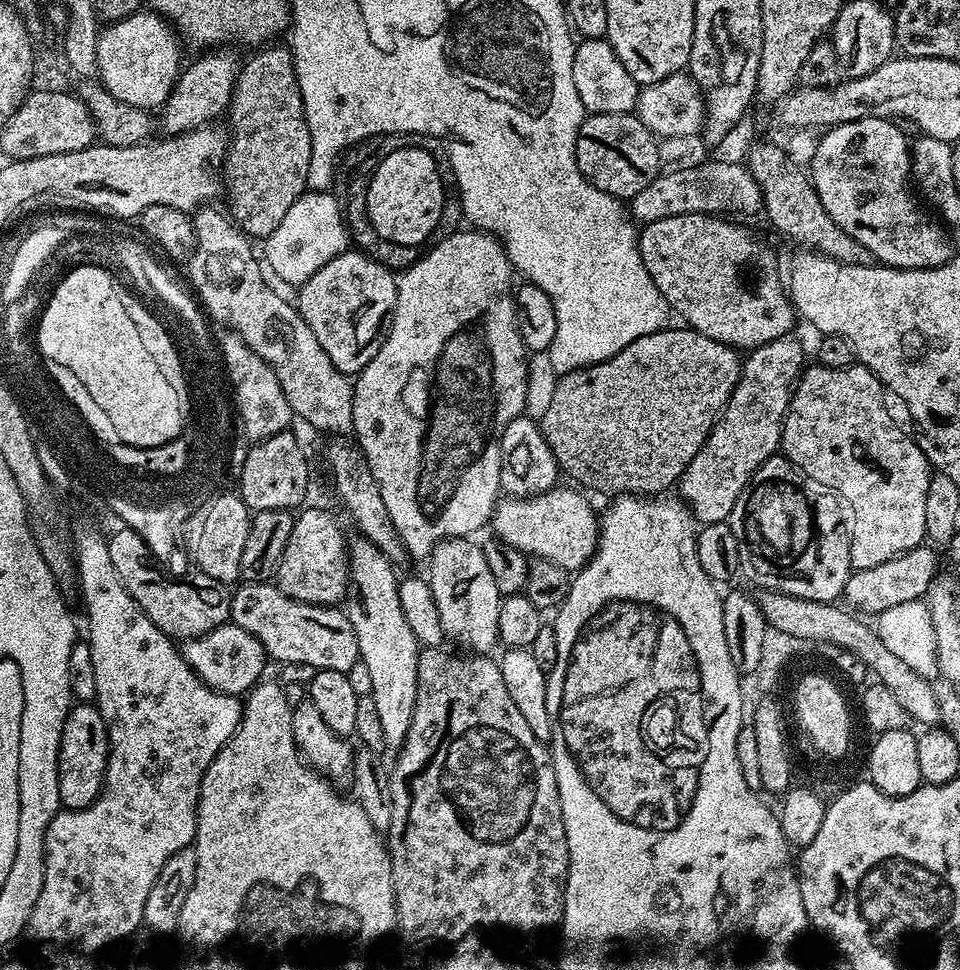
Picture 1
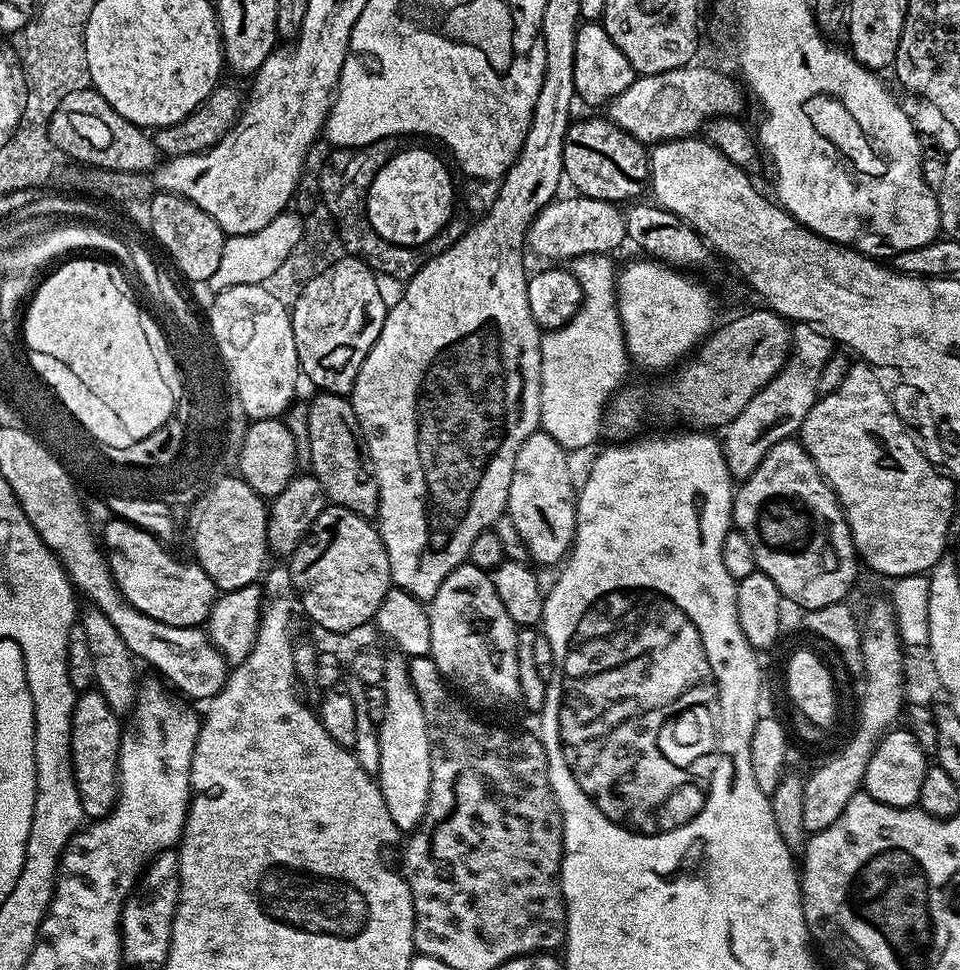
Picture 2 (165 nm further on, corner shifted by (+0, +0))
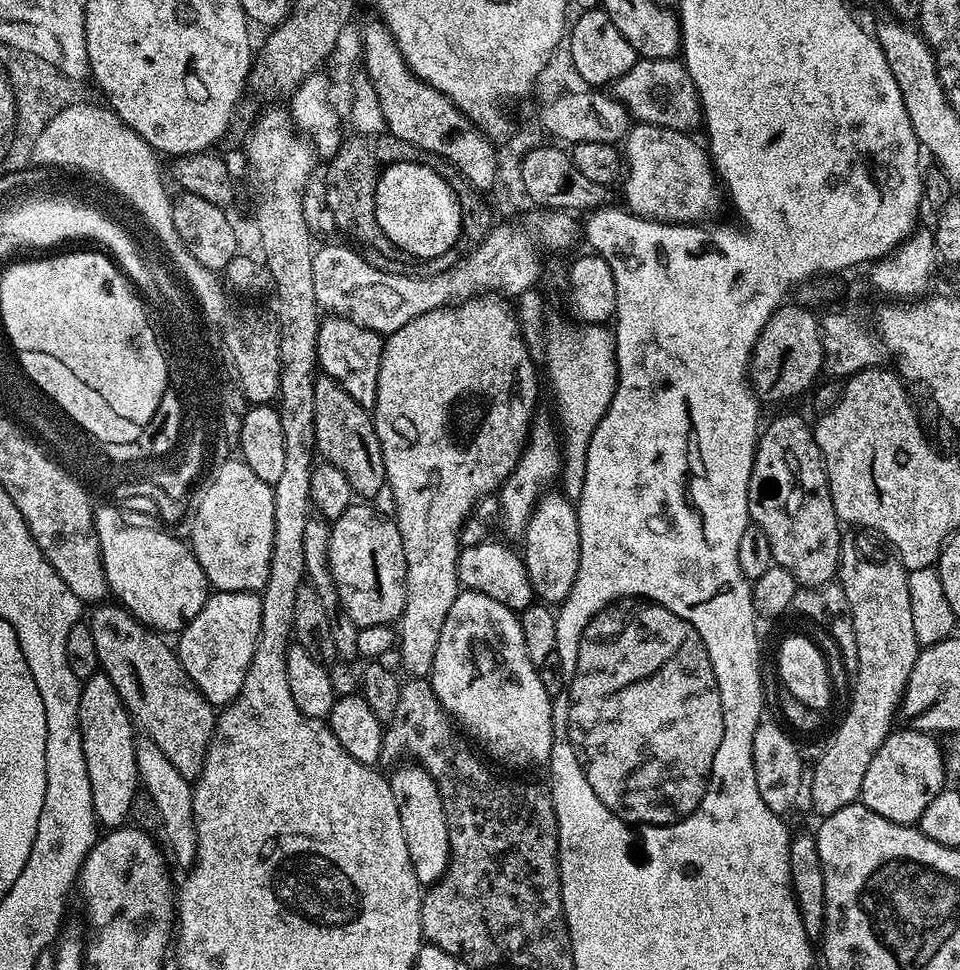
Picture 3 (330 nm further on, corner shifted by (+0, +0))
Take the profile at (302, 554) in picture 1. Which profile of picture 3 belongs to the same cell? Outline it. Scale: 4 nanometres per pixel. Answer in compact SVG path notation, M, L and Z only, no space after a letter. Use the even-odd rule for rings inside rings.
M354 502L346 510L346 514L342 514L337 520L331 521L332 533L329 538L329 550L328 550L328 564L329 569L333 574L333 580L336 583L337 594L340 596L340 608L344 610L349 618L356 623L359 629L366 626L382 626L387 624L389 626L395 625L399 621L400 615L404 613L404 607L406 606L406 594L408 593L408 587L406 586L406 558L404 557L404 543L400 537L400 531L396 525L395 519L383 516L380 512L375 512L372 508L367 508L367 503Z

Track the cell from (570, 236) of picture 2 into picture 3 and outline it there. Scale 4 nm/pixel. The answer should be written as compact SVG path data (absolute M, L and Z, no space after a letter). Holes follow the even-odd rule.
M532 210L523 217L524 224L500 224L497 223L495 227L491 229L485 238L481 239L476 249L469 254L465 260L457 262L453 268L448 268L445 272L440 272L437 276L399 276L396 272L383 272L380 268L375 268L368 260L363 260L358 253L352 248L347 248L344 244L324 244L315 249L312 254L312 269L314 270L314 294L316 295L317 305L325 313L342 316L345 320L352 320L358 326L363 328L369 328L371 332L379 332L381 334L391 334L396 332L402 326L406 326L406 322L410 322L414 318L418 318L422 314L426 314L430 310L435 308L442 308L445 306L455 306L465 300L471 300L481 294L499 294L504 298L518 298L523 292L531 292L537 287L536 279L540 276L540 264L536 261L536 247L541 248L544 252L564 252L572 243L575 242L576 236L578 240L578 220L571 211L553 211L553 210Z

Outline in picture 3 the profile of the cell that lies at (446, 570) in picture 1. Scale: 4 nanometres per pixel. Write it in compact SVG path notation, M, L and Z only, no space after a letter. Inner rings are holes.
M461 590L454 598L454 606L450 606L450 614L446 614L446 622L442 622L442 638L438 638L438 650L434 650L434 662L430 673L430 683L438 702L445 712L473 741L477 740L494 759L508 768L536 768L539 764L547 765L552 758L552 701L553 697L546 694L546 686L542 686L537 665L530 662L530 654L526 654L526 638L522 638L522 626L517 613L511 608L502 606L502 602L494 602L481 592Z

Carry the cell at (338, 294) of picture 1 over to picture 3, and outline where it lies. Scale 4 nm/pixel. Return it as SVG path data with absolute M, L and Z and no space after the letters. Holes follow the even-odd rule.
M329 315L321 319L316 339L316 363L325 376L334 378L358 406L375 409L378 394L378 366L382 362L384 340L381 333L358 326L342 316Z

